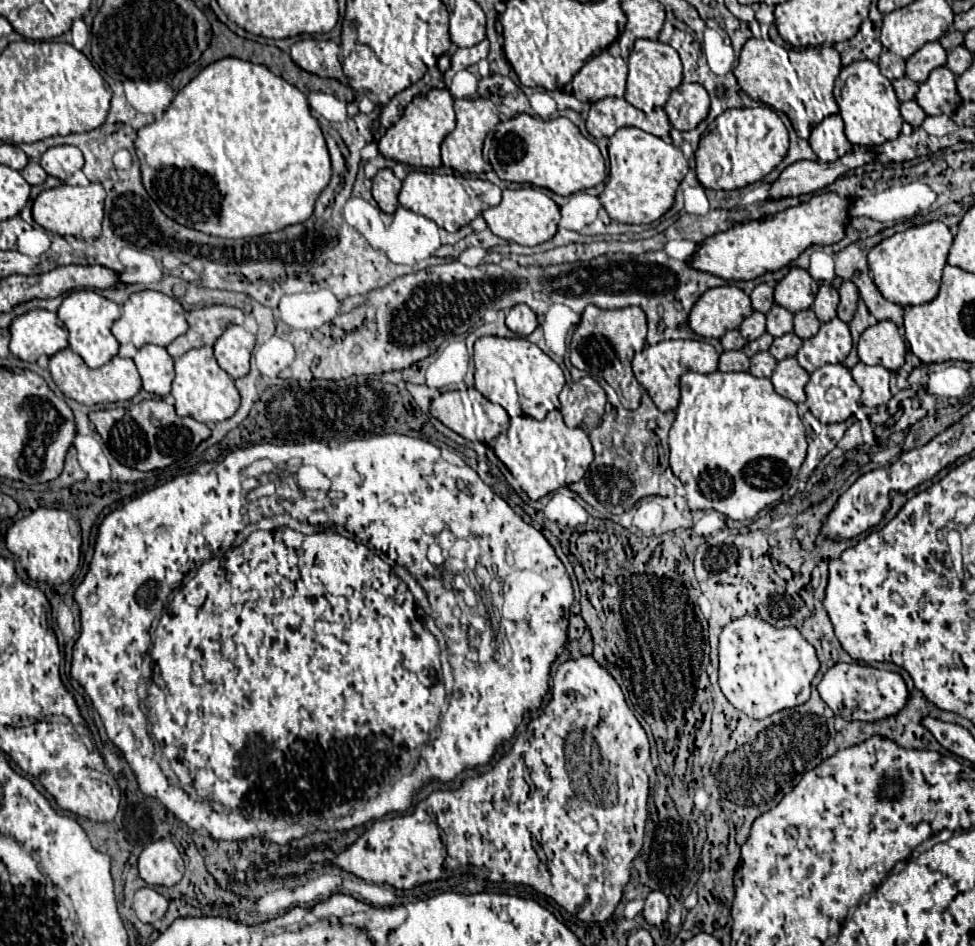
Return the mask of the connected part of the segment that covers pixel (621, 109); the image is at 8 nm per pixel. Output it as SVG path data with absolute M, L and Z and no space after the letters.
M603 98L595 104L591 104L591 110L586 119L587 132L599 140L599 138L611 138L619 128L632 126L664 138L670 135L671 124L668 118L668 132L657 130L661 128L660 114L665 113L661 107L654 109L654 112L655 110L661 110L661 113L658 112L656 116L651 114L650 123L654 124L651 128L645 114L641 110L637 110L635 106L631 106L625 98Z

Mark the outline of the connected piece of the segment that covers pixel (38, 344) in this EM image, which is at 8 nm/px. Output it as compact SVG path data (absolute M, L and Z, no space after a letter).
M31 310L17 316L11 326L9 350L25 362L37 362L39 356L53 356L67 348L67 328L55 312Z

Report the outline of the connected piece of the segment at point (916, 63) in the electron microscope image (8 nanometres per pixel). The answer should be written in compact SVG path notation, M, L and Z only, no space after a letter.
M927 42L927 46L917 50L907 60L907 72L905 74L907 74L907 78L921 84L927 80L931 70L945 66L945 62L947 62L947 52L943 50L943 46L939 42Z

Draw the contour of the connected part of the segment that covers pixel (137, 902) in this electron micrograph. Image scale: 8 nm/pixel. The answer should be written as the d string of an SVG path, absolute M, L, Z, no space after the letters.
M145 886L135 892L133 910L141 922L151 924L151 922L157 922L163 918L163 914L167 912L167 900L153 888Z

